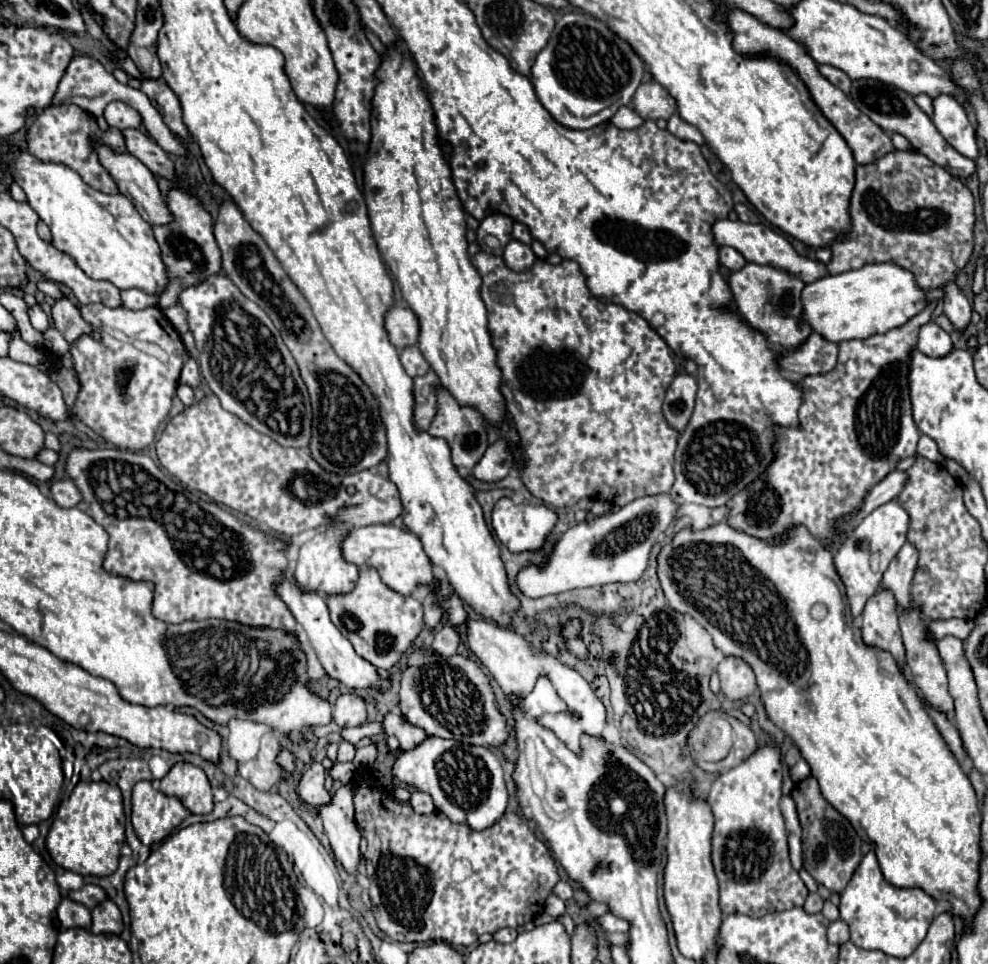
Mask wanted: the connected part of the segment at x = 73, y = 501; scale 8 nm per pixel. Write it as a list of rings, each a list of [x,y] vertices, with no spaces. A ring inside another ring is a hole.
[[[71,479],[53,481],[51,497],[53,497],[53,501],[57,501],[59,507],[77,507],[83,501],[81,491],[77,489],[77,485]]]

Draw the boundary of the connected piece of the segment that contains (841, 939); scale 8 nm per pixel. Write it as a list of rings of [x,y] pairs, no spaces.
[[[837,919],[829,925],[829,931],[827,931],[827,937],[829,937],[829,943],[833,945],[843,945],[849,941],[849,927],[845,921]]]

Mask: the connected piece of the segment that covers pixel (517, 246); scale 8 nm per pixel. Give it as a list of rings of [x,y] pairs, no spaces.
[[[511,239],[509,245],[505,247],[505,253],[503,253],[503,259],[507,263],[507,267],[511,267],[513,271],[525,271],[533,265],[533,261],[537,259],[533,249],[517,239]]]

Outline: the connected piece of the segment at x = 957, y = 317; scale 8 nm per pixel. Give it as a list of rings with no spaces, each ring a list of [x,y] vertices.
[[[955,281],[943,285],[943,305],[945,305],[945,315],[951,319],[955,329],[963,331],[971,319],[971,303],[961,293]]]

